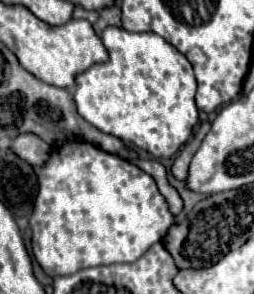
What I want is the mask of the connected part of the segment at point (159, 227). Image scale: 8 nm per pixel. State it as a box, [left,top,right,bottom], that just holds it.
[30,141,174,277]

